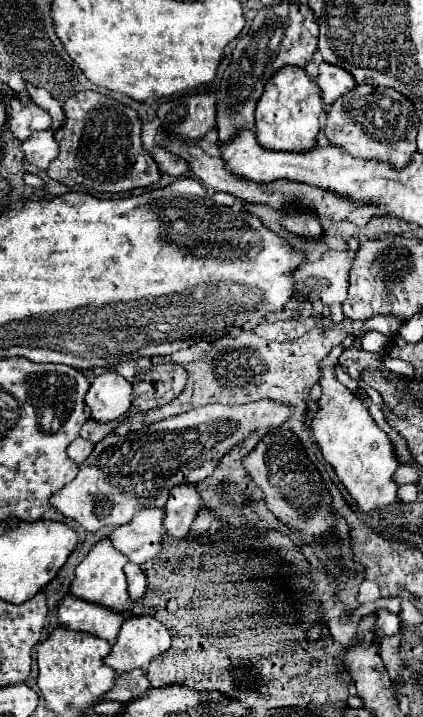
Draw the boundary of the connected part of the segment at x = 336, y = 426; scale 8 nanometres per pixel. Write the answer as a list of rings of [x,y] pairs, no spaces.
[[[343,343],[333,347],[331,353],[321,361],[321,397],[317,401],[317,411],[313,413],[311,431],[323,459],[335,469],[339,481],[347,487],[351,497],[357,501],[363,513],[385,509],[387,505],[399,503],[397,485],[393,485],[393,471],[397,469],[397,459],[393,459],[393,443],[385,431],[377,427],[367,405],[357,399],[347,387],[337,381],[337,359],[343,353]]]

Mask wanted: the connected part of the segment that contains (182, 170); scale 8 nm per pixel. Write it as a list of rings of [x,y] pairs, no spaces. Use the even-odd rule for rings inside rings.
[[[153,147],[149,153],[155,159],[155,163],[159,165],[161,173],[169,173],[169,175],[175,175],[175,177],[185,177],[189,173],[189,167],[185,167],[185,161],[177,159],[177,155],[163,151],[161,147]]]

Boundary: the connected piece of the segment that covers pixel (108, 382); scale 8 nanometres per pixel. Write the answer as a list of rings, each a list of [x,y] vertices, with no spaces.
[[[103,373],[91,383],[85,405],[89,407],[89,419],[97,423],[115,421],[131,407],[131,385],[119,373]]]

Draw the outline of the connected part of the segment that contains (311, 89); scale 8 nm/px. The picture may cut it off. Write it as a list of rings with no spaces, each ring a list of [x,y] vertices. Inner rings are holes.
[[[283,67],[267,83],[255,109],[257,141],[265,149],[309,151],[315,145],[321,117],[321,89],[301,67]]]

